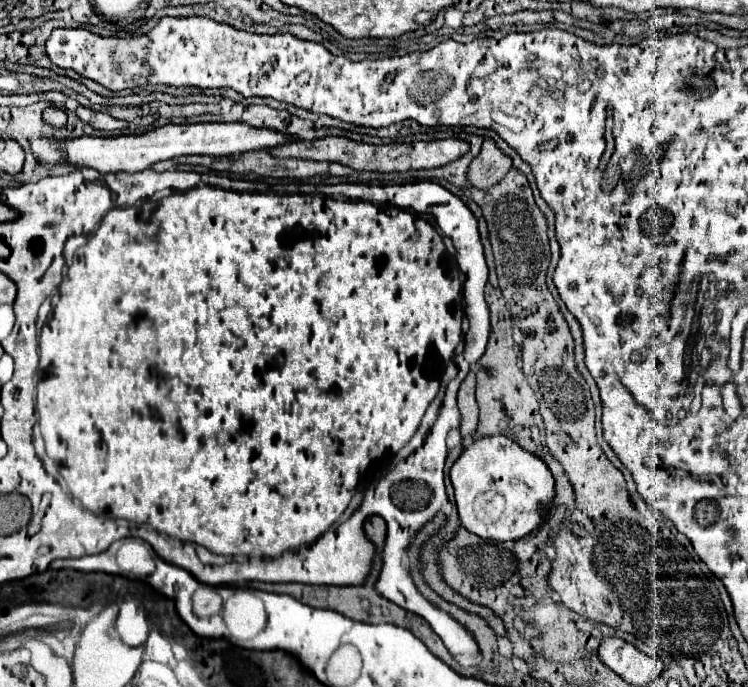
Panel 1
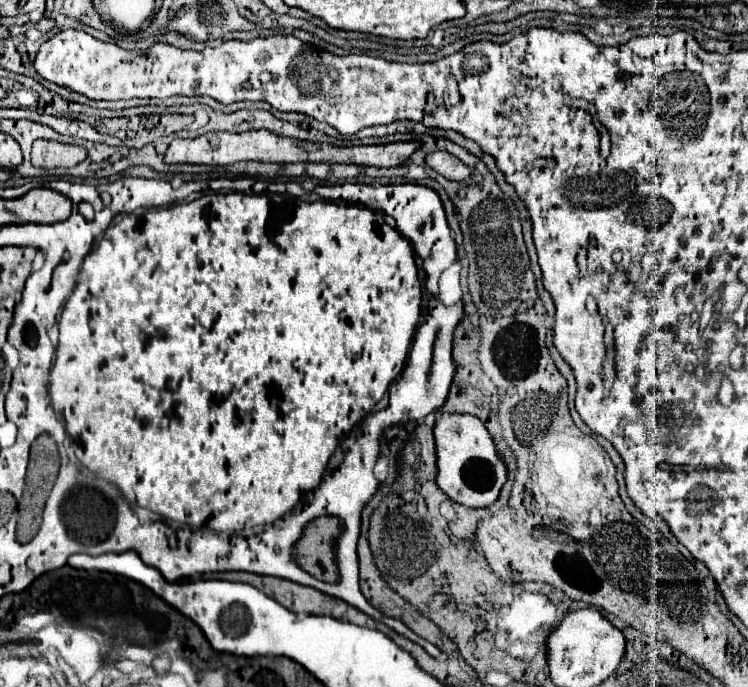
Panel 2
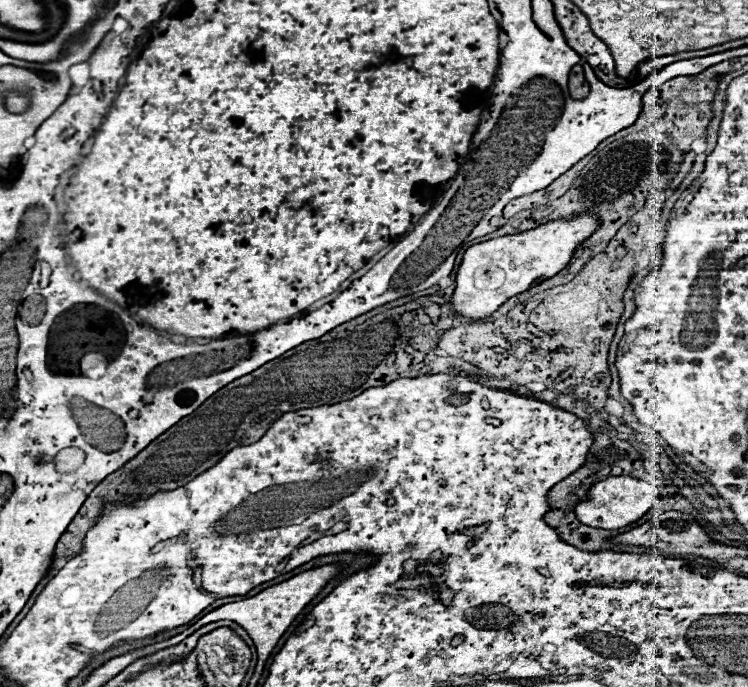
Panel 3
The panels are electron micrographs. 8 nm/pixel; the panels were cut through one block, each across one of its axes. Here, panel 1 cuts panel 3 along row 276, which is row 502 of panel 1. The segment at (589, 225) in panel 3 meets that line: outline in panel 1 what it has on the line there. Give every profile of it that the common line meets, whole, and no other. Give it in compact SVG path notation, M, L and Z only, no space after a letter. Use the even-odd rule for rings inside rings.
M484 436L474 440L450 468L460 522L484 540L518 540L536 530L544 520L544 508L554 498L554 476L534 454L520 448L508 436Z

